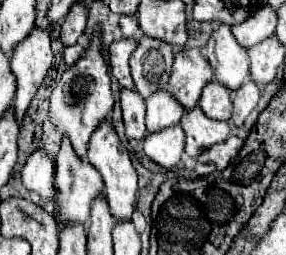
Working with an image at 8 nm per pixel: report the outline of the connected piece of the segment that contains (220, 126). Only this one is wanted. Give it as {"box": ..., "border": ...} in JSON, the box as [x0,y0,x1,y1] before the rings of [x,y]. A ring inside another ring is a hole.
{"box":[181,106,231,158],"border":[[[195,106],[191,112],[183,114],[181,128],[185,130],[185,136],[187,136],[185,152],[191,158],[201,156],[201,152],[205,152],[205,148],[225,142],[231,136],[229,122],[217,122],[217,120],[207,118],[199,106]]]}

